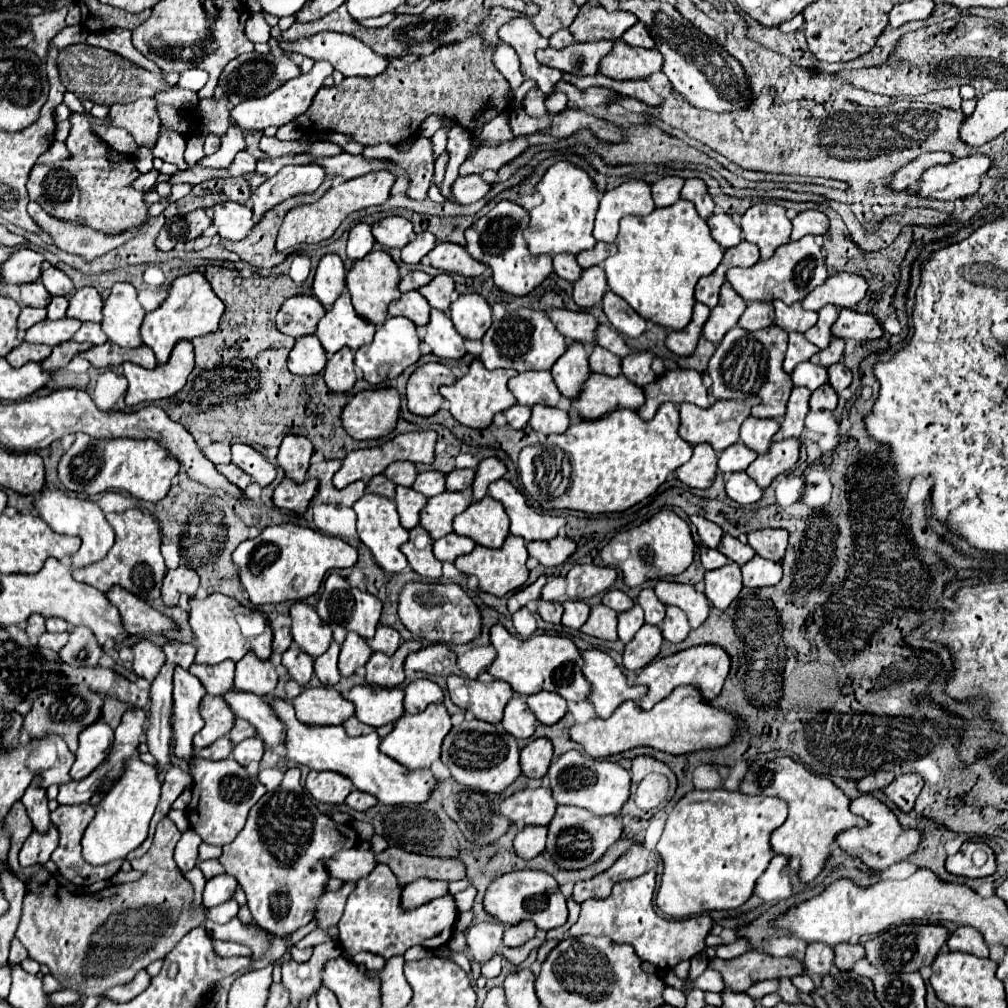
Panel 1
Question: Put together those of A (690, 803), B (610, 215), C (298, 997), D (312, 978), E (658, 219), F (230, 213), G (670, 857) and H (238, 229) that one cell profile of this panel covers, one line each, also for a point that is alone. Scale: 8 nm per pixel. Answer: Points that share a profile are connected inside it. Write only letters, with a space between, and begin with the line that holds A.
A G
B
C D
E
F H

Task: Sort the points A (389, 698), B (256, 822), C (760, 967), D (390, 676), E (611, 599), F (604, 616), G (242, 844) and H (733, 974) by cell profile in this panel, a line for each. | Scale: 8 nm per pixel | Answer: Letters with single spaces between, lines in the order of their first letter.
A
B G
C H
D
E
F

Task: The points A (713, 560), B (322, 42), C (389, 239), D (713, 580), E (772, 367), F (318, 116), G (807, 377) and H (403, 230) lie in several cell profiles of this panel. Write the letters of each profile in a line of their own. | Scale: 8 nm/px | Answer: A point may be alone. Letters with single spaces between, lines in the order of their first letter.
A
B
C H
D
E
F
G

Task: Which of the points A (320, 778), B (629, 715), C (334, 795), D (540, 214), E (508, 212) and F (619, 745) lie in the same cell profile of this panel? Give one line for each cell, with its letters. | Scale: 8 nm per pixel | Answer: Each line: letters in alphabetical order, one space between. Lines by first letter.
A C
B F
D
E

